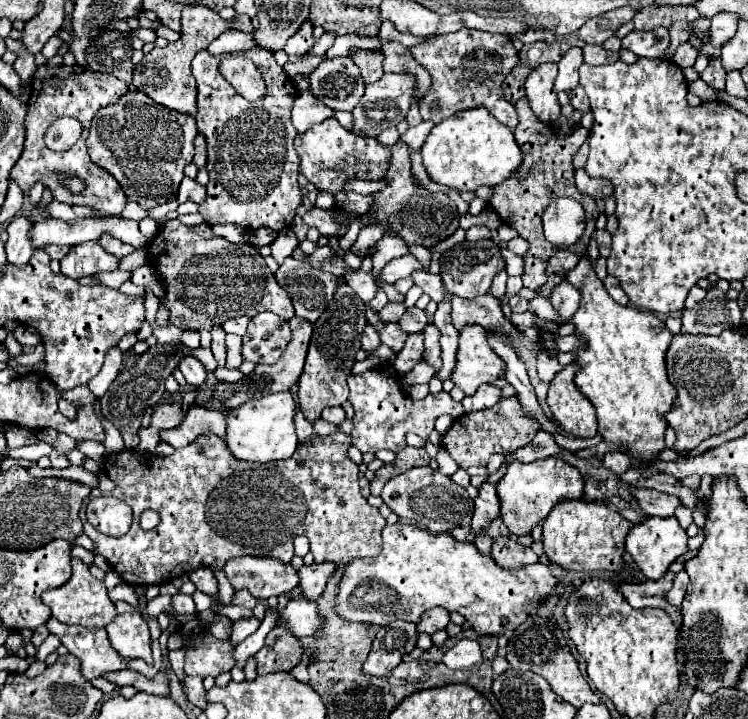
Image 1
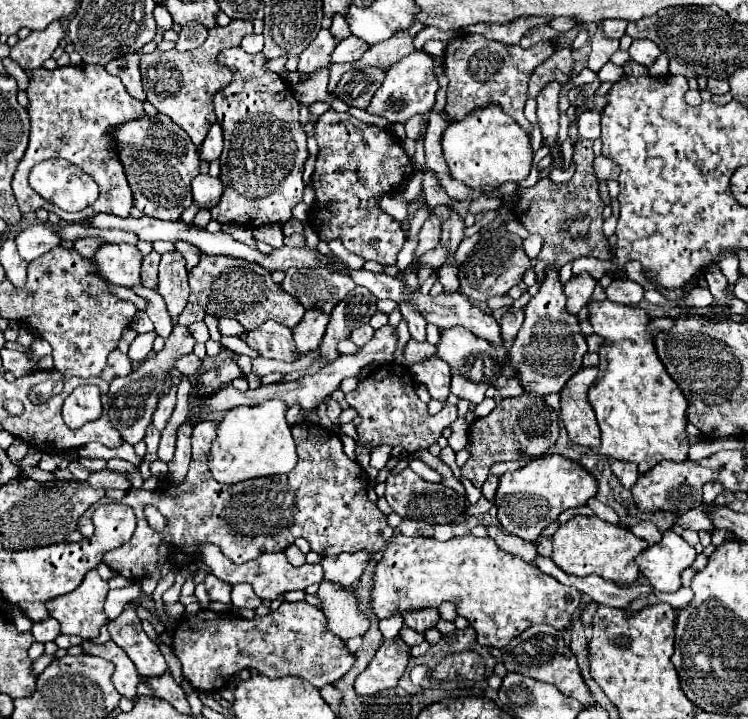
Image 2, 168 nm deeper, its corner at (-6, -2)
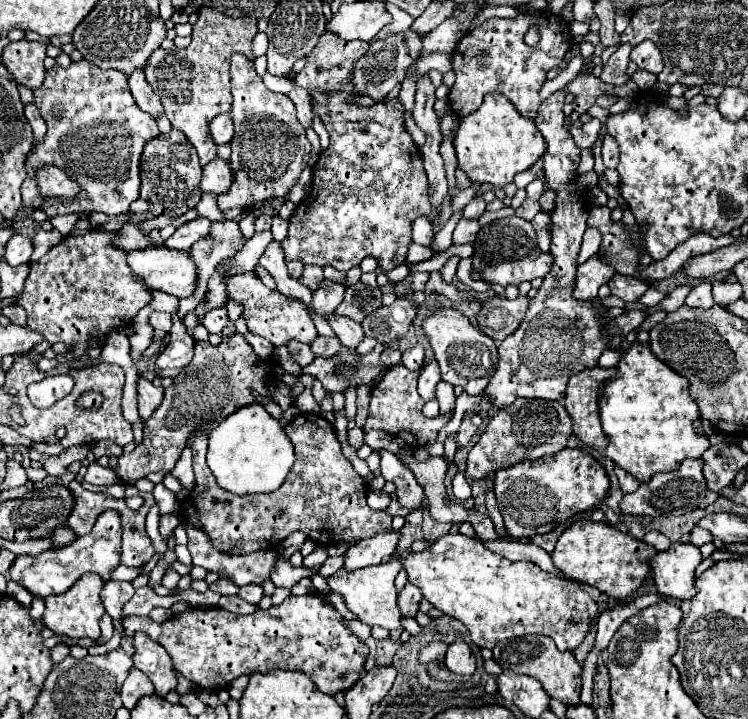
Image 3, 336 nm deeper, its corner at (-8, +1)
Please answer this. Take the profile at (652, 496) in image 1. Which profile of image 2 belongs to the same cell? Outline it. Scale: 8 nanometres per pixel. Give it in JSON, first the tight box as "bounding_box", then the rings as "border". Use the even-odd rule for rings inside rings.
{"bounding_box":[678,508,714,532],"border":[[[694,508],[688,510],[686,514],[682,514],[678,518],[678,526],[680,528],[688,528],[688,530],[704,530],[704,532],[714,532],[714,522],[708,518],[708,514],[702,508]]]}

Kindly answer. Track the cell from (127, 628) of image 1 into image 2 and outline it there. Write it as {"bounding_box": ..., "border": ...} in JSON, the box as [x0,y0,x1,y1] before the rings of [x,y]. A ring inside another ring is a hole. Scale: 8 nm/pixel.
{"bounding_box":[108,604,168,678],"border":[[[134,604],[124,606],[122,614],[108,624],[108,632],[112,634],[112,640],[134,662],[142,678],[156,678],[168,670],[166,660],[160,654],[158,646],[142,630]]]}

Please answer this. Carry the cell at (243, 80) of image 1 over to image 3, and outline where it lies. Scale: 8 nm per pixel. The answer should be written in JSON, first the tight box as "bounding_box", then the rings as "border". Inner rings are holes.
{"bounding_box":[144,7,256,165],"border":[[[202,7],[200,19],[194,25],[192,43],[186,49],[156,49],[144,67],[146,81],[162,99],[166,117],[170,119],[172,127],[184,131],[190,143],[196,147],[200,165],[206,165],[216,157],[216,145],[208,131],[210,121],[216,115],[230,111],[230,55],[238,51],[254,59],[250,49],[254,35],[256,19],[230,19],[220,11]]]}

